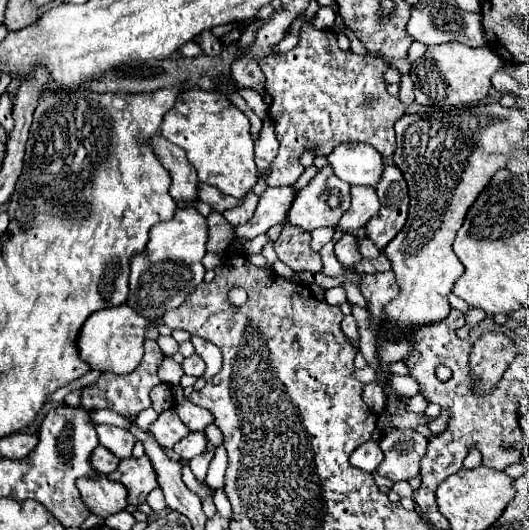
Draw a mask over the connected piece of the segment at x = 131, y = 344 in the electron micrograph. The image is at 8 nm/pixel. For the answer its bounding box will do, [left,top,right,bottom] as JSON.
[76,304,148,374]

